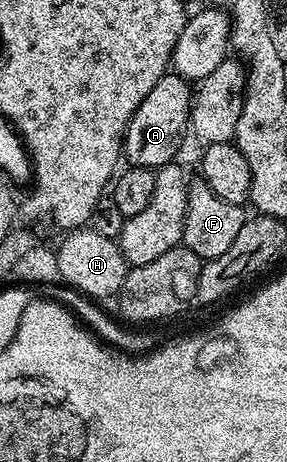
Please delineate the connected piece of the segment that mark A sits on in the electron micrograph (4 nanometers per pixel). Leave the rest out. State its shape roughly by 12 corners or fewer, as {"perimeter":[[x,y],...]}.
{"perimeter":[[167,73],[130,118],[135,167],[175,162],[194,101],[191,80]]}

